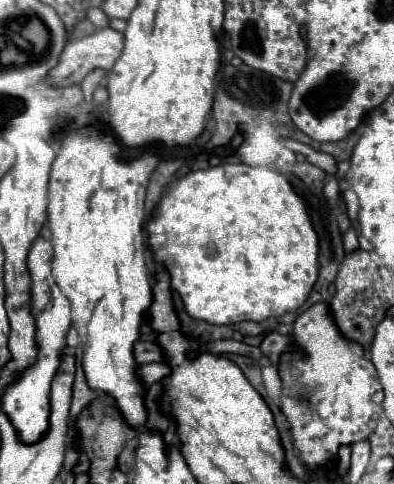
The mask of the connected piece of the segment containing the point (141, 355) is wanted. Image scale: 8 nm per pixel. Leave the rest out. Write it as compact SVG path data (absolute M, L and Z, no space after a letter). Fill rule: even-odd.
M137 341L133 345L133 357L135 361L141 365L141 363L155 363L155 361L163 361L163 355L161 355L161 349L155 345L155 343L149 343L149 341Z

